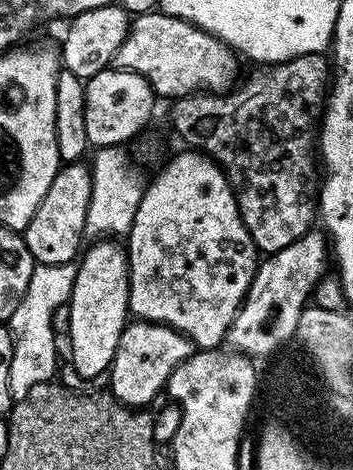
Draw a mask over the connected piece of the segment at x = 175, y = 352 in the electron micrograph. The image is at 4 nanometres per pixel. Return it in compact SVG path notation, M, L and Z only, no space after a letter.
M144 321L126 322L123 333L119 337L119 345L115 349L115 357L113 365L107 372L107 380L109 379L109 387L112 398L124 403L126 407L134 409L145 409L150 405L149 402L156 397L157 394L164 392L169 385L171 373L175 373L175 369L183 361L187 361L194 352L193 342L188 335L183 335L173 327L165 327L162 323L147 323Z

